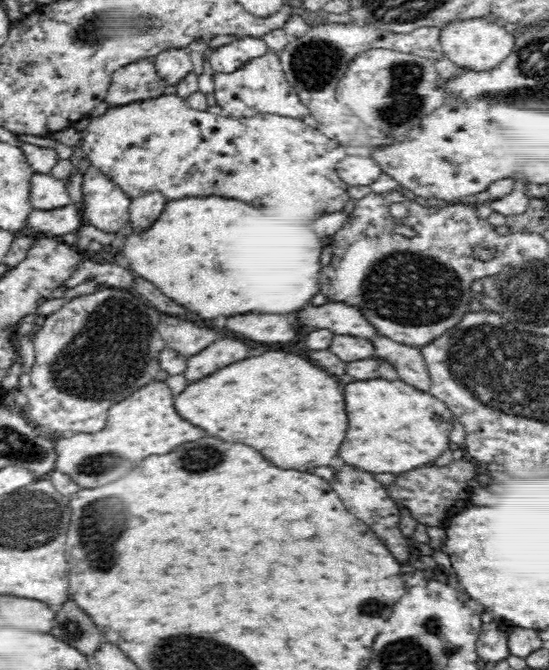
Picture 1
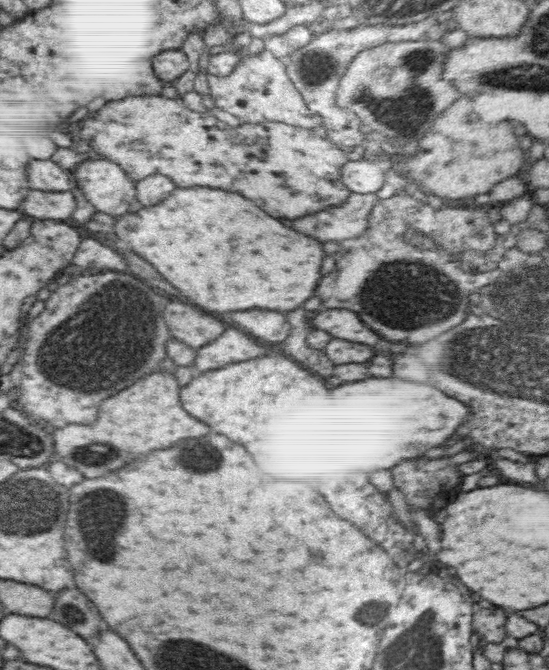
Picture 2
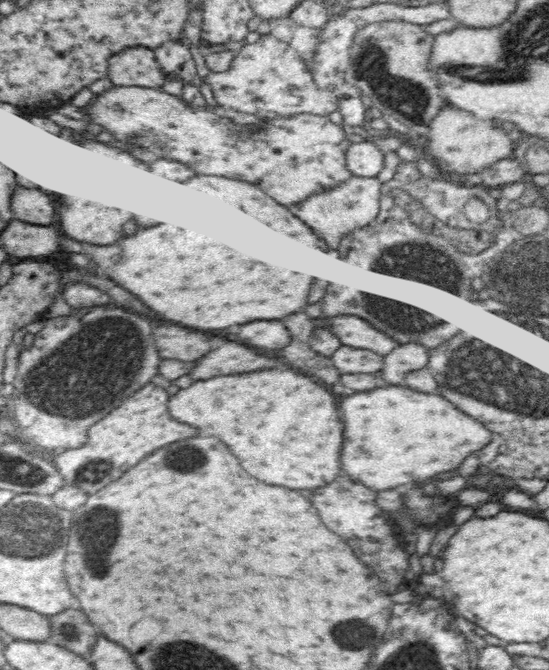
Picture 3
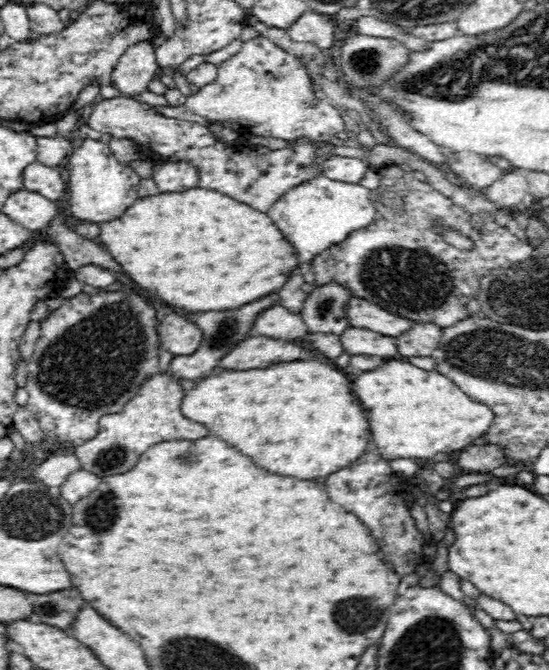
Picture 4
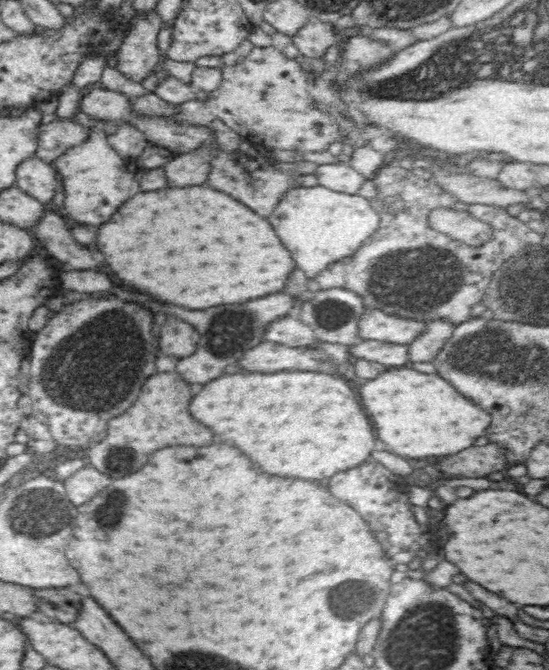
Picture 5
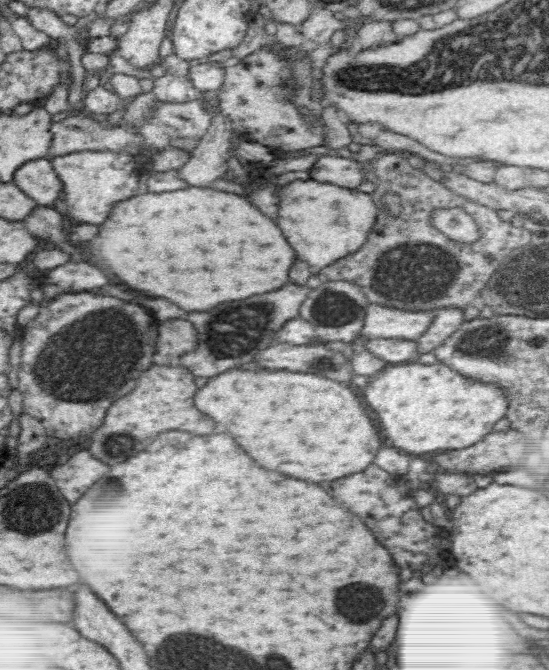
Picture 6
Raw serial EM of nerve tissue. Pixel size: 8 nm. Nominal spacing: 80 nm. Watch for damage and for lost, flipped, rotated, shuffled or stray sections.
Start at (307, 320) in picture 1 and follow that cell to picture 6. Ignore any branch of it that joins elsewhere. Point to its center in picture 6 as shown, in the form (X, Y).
(382, 322)

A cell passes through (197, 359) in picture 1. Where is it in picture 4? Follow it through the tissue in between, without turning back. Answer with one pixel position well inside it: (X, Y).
(253, 352)

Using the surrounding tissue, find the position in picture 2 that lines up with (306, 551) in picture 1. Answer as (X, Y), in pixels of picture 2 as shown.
(307, 563)

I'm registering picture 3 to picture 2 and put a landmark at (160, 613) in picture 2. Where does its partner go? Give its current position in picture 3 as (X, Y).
(156, 621)

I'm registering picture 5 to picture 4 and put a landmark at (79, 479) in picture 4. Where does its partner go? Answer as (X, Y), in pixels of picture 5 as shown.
(85, 481)

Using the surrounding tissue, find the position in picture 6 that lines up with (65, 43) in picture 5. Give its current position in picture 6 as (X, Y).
(71, 49)

